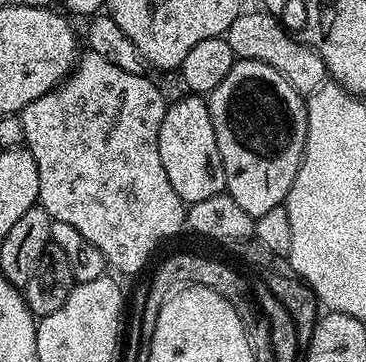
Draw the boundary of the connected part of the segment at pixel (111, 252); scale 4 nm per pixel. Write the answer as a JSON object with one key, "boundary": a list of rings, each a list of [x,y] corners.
{"boundary":[[[86,51],[79,56],[70,76],[62,84],[40,95],[40,99],[28,103],[28,107],[24,107],[20,114],[24,129],[24,145],[36,161],[39,176],[37,204],[48,214],[51,221],[68,223],[68,227],[76,227],[76,231],[80,231],[80,235],[84,235],[84,239],[88,239],[88,243],[92,243],[92,247],[96,247],[96,251],[104,255],[107,266],[111,270],[119,269],[122,273],[140,272],[149,263],[150,256],[157,251],[158,244],[168,240],[169,237],[176,236],[180,231],[183,232],[186,223],[187,206],[180,199],[180,195],[172,191],[172,183],[168,183],[168,175],[164,175],[164,167],[160,163],[158,154],[160,123],[166,114],[168,101],[167,98],[162,98],[161,91],[148,78],[142,76],[141,72],[129,73],[119,65],[108,63],[108,59],[104,59],[99,53]]]}

